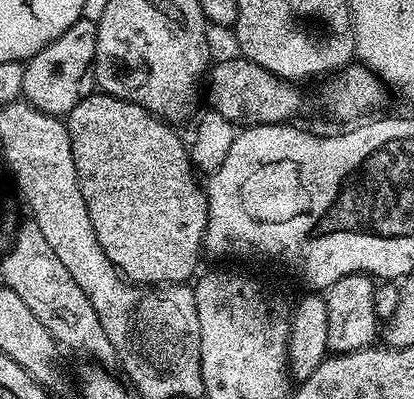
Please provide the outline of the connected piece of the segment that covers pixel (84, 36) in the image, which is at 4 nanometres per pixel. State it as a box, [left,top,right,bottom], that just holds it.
[22,19,98,118]

